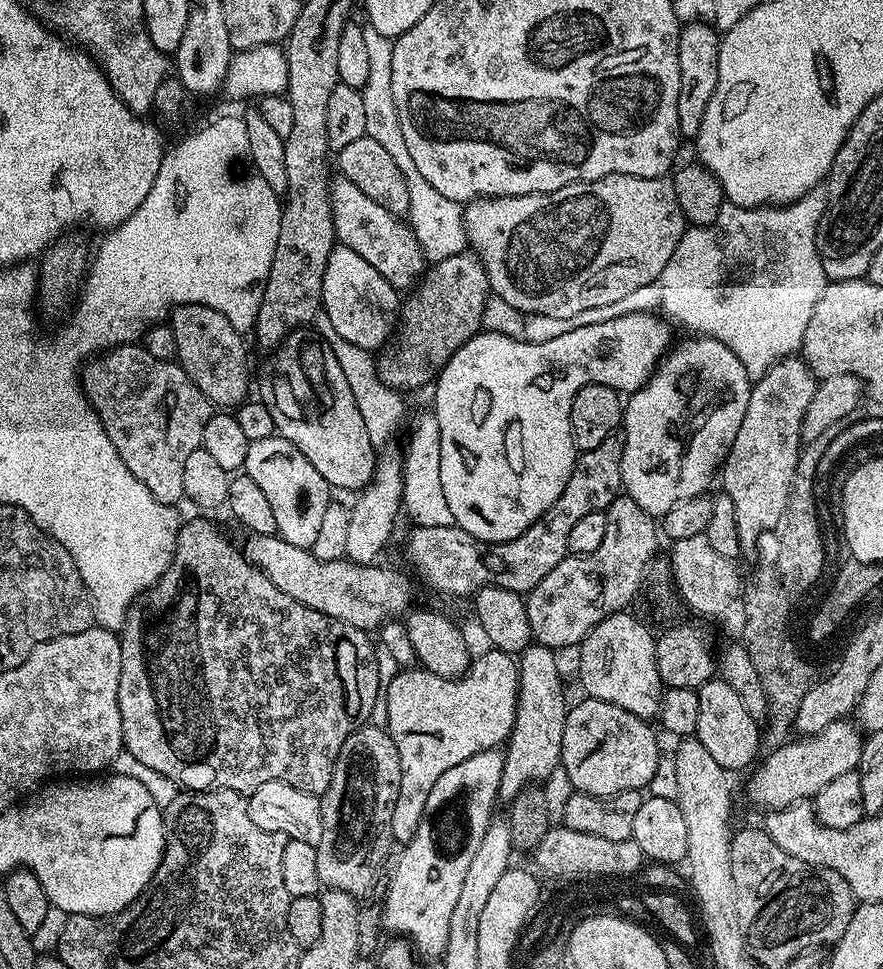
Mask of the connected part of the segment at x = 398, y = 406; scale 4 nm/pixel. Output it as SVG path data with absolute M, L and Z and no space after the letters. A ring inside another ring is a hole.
M320 313L315 319L317 335L324 339L334 352L334 358L338 360L338 366L342 374L346 374L346 382L350 382L350 391L354 394L354 402L358 402L358 411L362 414L362 422L366 422L366 431L370 434L370 442L377 450L384 450L388 443L396 436L400 423L404 420L404 400L399 391L386 382L376 369L376 360L373 353L366 349L360 349L356 344L344 340L338 331L334 329L332 322L325 313Z

